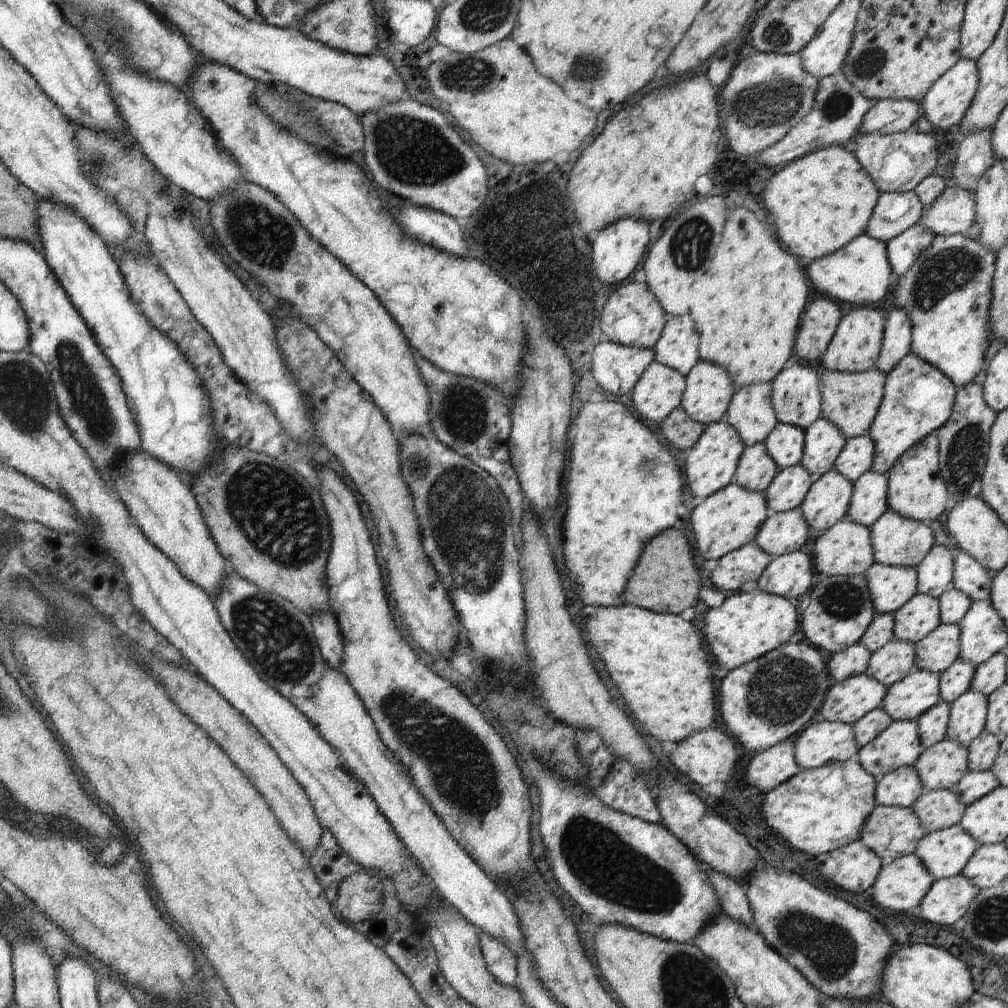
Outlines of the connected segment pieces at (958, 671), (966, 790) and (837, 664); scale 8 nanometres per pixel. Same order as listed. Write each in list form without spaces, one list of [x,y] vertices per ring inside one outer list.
[[[958,659],[945,672],[940,673],[940,698],[952,705],[962,694],[970,690],[976,666]]]
[[[969,770],[952,790],[960,796],[962,804],[969,806],[1000,786],[998,778],[990,770]]]
[[[858,642],[842,652],[827,655],[828,673],[835,682],[865,674],[870,658],[872,658],[872,652],[864,644]]]

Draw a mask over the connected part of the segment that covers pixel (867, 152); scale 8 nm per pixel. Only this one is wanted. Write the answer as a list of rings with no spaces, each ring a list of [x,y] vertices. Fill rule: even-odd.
[[[915,129],[886,135],[874,132],[858,136],[856,141],[855,158],[868,172],[881,194],[914,191],[924,178],[933,175],[939,163],[938,142],[930,132],[918,132]]]

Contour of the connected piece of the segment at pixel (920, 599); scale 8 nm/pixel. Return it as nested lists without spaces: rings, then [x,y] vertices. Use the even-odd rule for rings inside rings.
[[[917,593],[894,616],[894,637],[903,642],[916,643],[940,626],[939,601]]]

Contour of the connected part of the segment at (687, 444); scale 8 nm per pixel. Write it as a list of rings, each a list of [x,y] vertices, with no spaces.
[[[682,406],[660,423],[662,437],[680,450],[693,448],[706,428],[706,425],[692,420]]]

